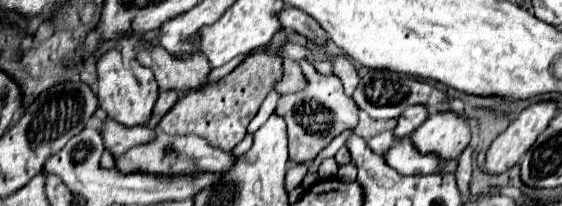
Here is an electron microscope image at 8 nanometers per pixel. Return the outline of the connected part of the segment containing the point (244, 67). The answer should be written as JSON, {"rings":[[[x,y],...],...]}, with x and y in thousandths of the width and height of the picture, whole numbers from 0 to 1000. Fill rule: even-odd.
{"rings":[[[498,136],[484,204],[473,223],[473,243],[445,252],[427,320],[420,320],[402,379],[367,408],[352,437],[335,437],[324,456],[324,476],[313,485],[306,534],[285,583],[281,621],[295,650],[352,650],[356,670],[367,670],[374,709],[413,728],[438,650],[438,621],[445,583],[456,563],[466,485],[477,466],[477,447],[488,437],[488,408],[498,388],[498,359],[505,359],[502,291],[505,272],[495,262],[505,214],[512,204],[512,146]]]}

